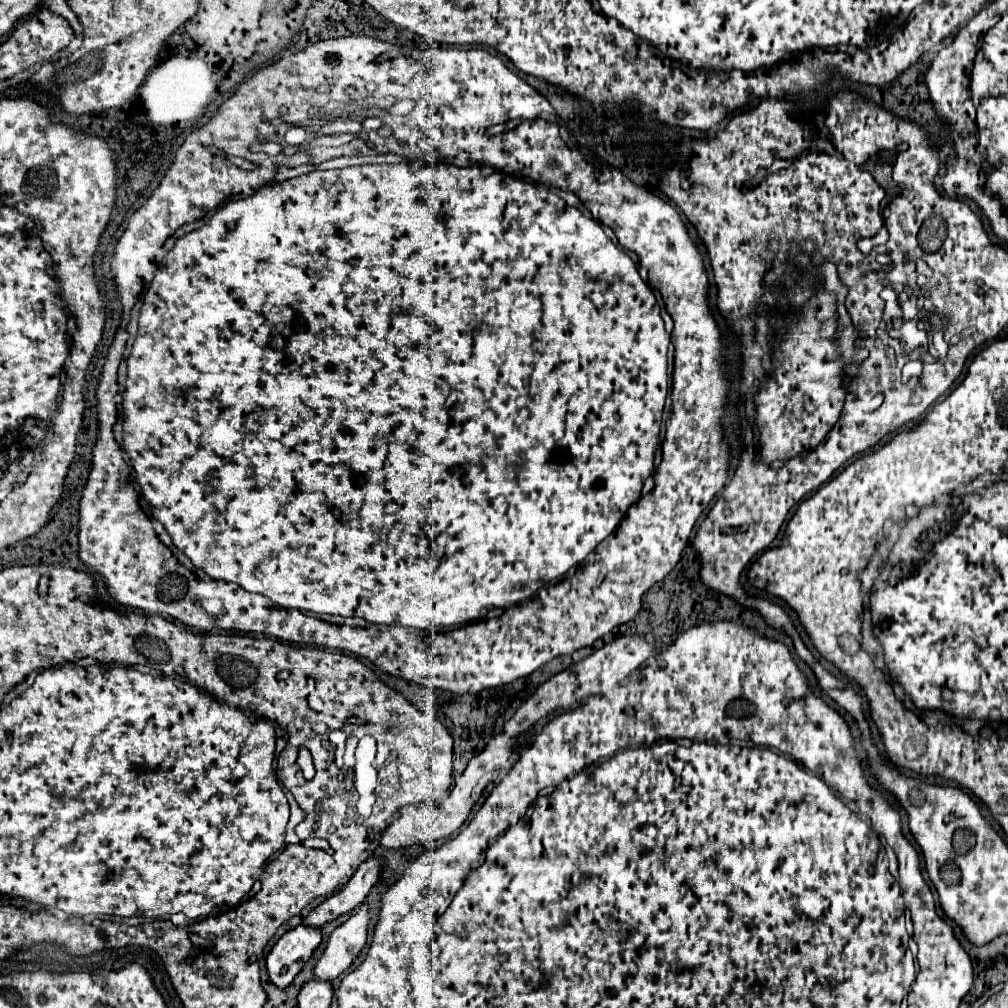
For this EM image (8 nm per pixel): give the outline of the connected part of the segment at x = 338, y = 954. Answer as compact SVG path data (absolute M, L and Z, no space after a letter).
M362 905L346 923L336 927L314 967L314 979L334 981L360 955L368 937L368 907Z

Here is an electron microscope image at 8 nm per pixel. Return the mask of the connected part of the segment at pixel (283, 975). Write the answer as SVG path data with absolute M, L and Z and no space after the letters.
M298 925L284 933L266 957L270 983L274 983L280 989L286 989L300 973L304 963L312 957L320 941L322 941L320 929L314 927Z

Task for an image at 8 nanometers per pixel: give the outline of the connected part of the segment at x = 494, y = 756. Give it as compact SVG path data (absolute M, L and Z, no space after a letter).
M504 733L496 735L482 753L478 753L476 757L470 759L466 771L460 777L460 785L456 785L450 795L438 805L438 807L420 807L414 813L414 807L402 809L400 817L396 817L392 821L392 825L386 827L386 831L382 833L382 847L386 849L400 849L400 847L410 847L410 845L418 845L418 843L432 843L432 841L440 841L440 839L448 839L470 815L474 803L480 799L480 795L484 793L484 789L488 785L497 784L508 773L510 769L510 753L514 747L514 739L508 739Z

